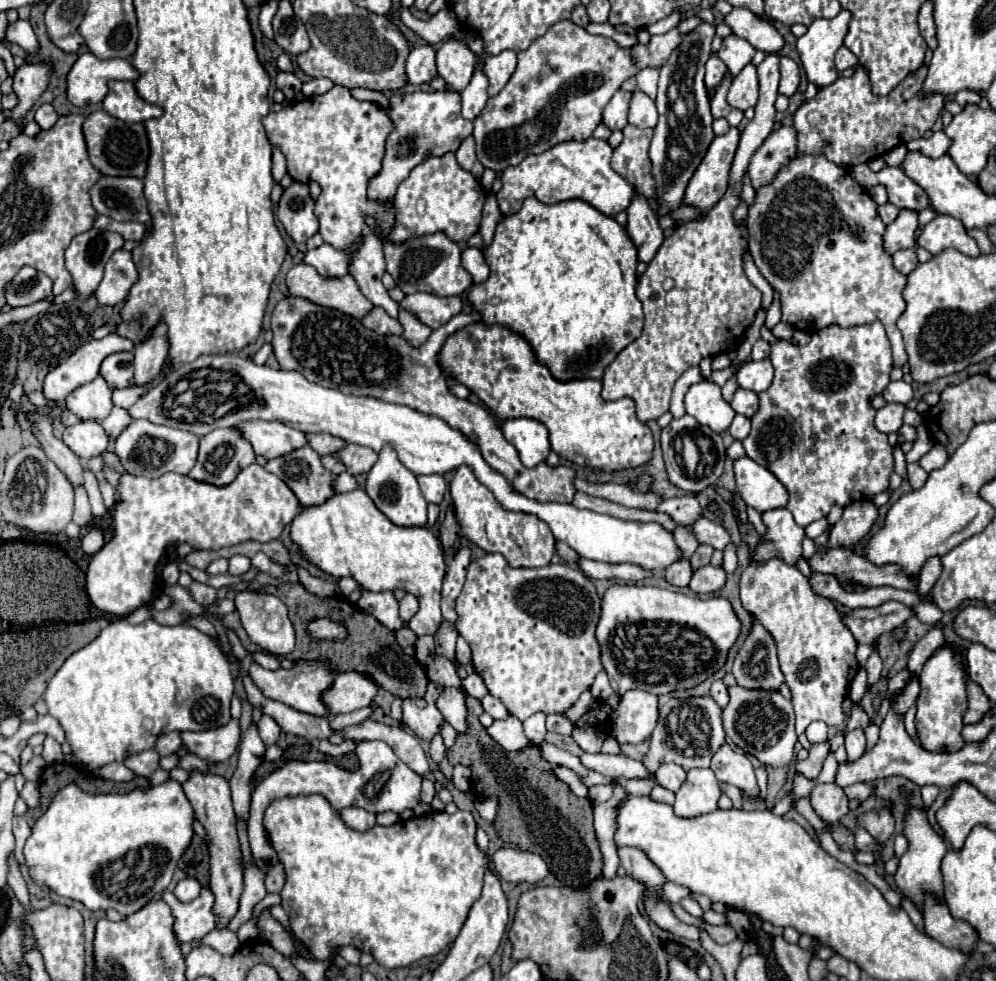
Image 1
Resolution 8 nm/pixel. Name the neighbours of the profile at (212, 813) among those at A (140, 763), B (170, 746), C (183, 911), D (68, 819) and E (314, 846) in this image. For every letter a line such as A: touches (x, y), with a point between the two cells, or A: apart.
A: apart
B: apart
C: touches (212, 907)
D: touches (188, 801)
E: apart

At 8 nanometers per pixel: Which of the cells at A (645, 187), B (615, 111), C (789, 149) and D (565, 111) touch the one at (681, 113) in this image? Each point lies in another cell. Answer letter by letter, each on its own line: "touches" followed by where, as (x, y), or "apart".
A: touches (650, 164)
B: apart
C: apart
D: touches (672, 51)

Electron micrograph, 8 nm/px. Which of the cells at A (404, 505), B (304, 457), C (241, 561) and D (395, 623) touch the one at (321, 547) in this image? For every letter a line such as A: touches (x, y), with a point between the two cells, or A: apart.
A: touches (386, 516)
B: touches (319, 504)
C: apart
D: touches (377, 591)

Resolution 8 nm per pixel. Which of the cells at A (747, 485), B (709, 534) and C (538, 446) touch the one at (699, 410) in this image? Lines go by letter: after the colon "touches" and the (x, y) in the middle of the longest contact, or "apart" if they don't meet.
A: apart
B: apart
C: apart

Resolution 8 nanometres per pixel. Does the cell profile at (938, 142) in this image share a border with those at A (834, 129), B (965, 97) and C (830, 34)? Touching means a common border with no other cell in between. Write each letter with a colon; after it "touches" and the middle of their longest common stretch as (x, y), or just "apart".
A: touches (914, 139)
B: apart
C: apart

